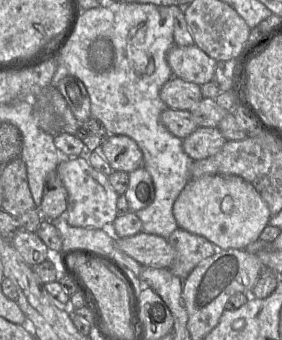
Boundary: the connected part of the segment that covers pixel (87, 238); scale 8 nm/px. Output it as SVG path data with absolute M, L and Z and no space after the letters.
M66 211L52 220L52 223L62 236L62 262L65 262L71 253L96 255L119 264L127 272L139 277L142 265L118 249L116 240L103 229L73 227L67 221Z

